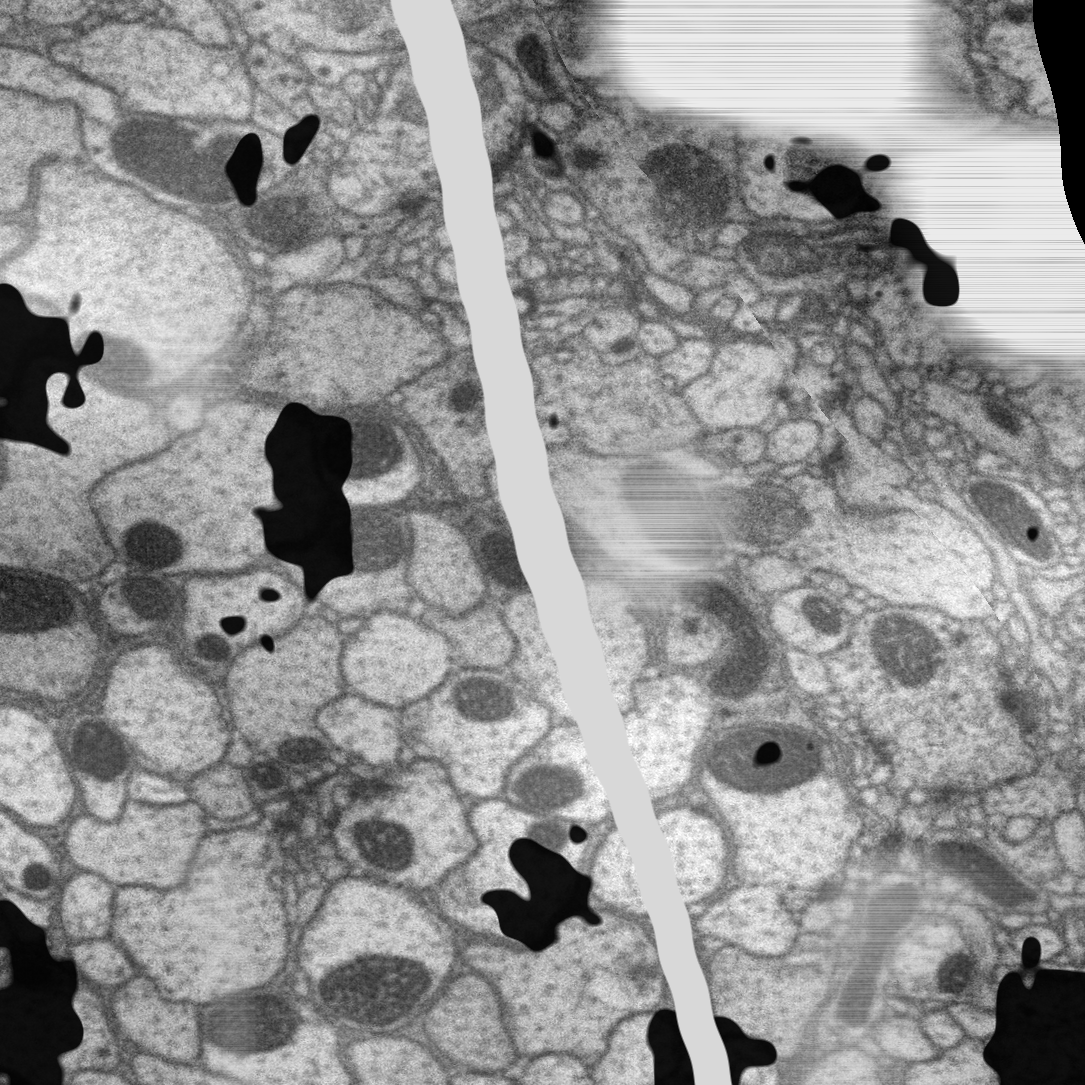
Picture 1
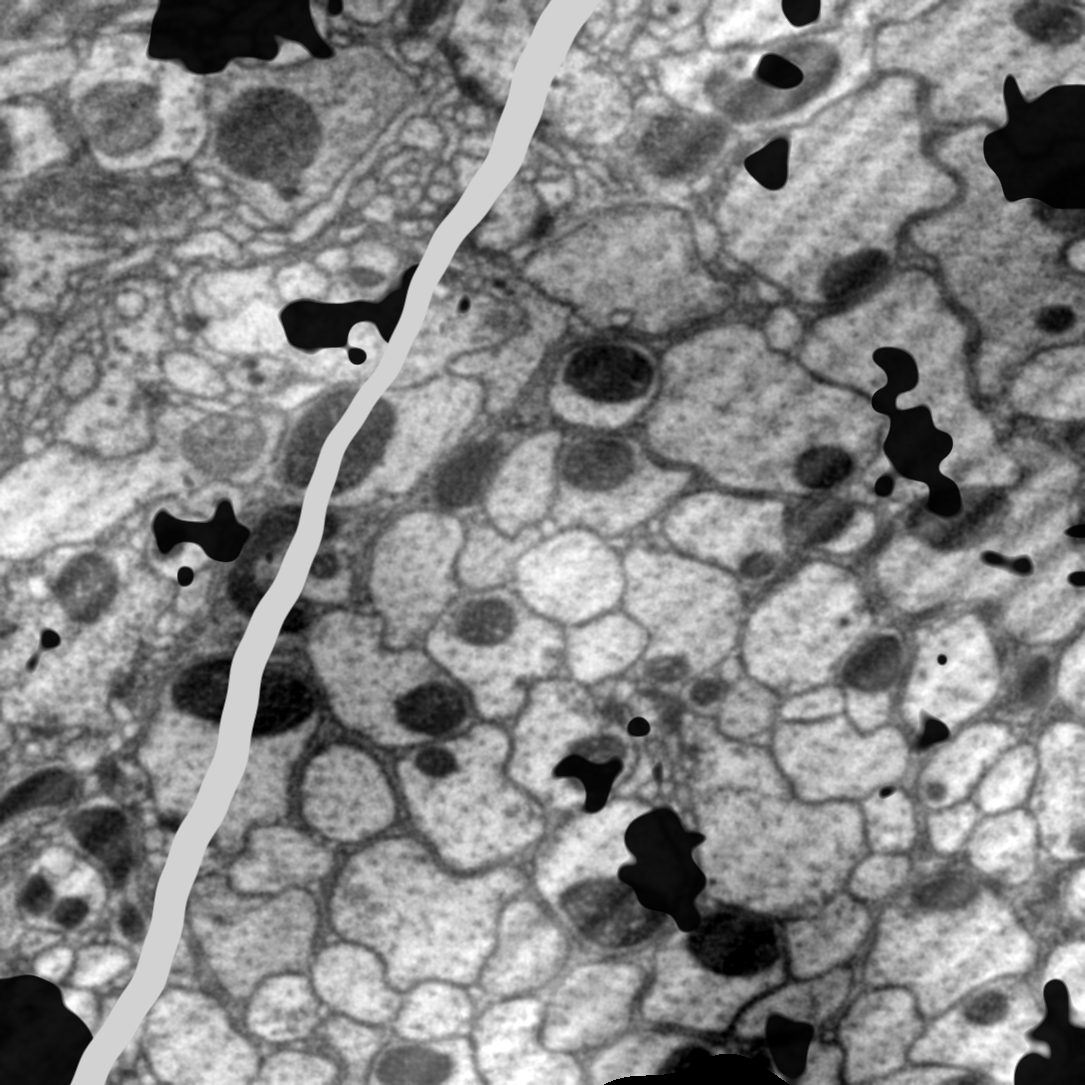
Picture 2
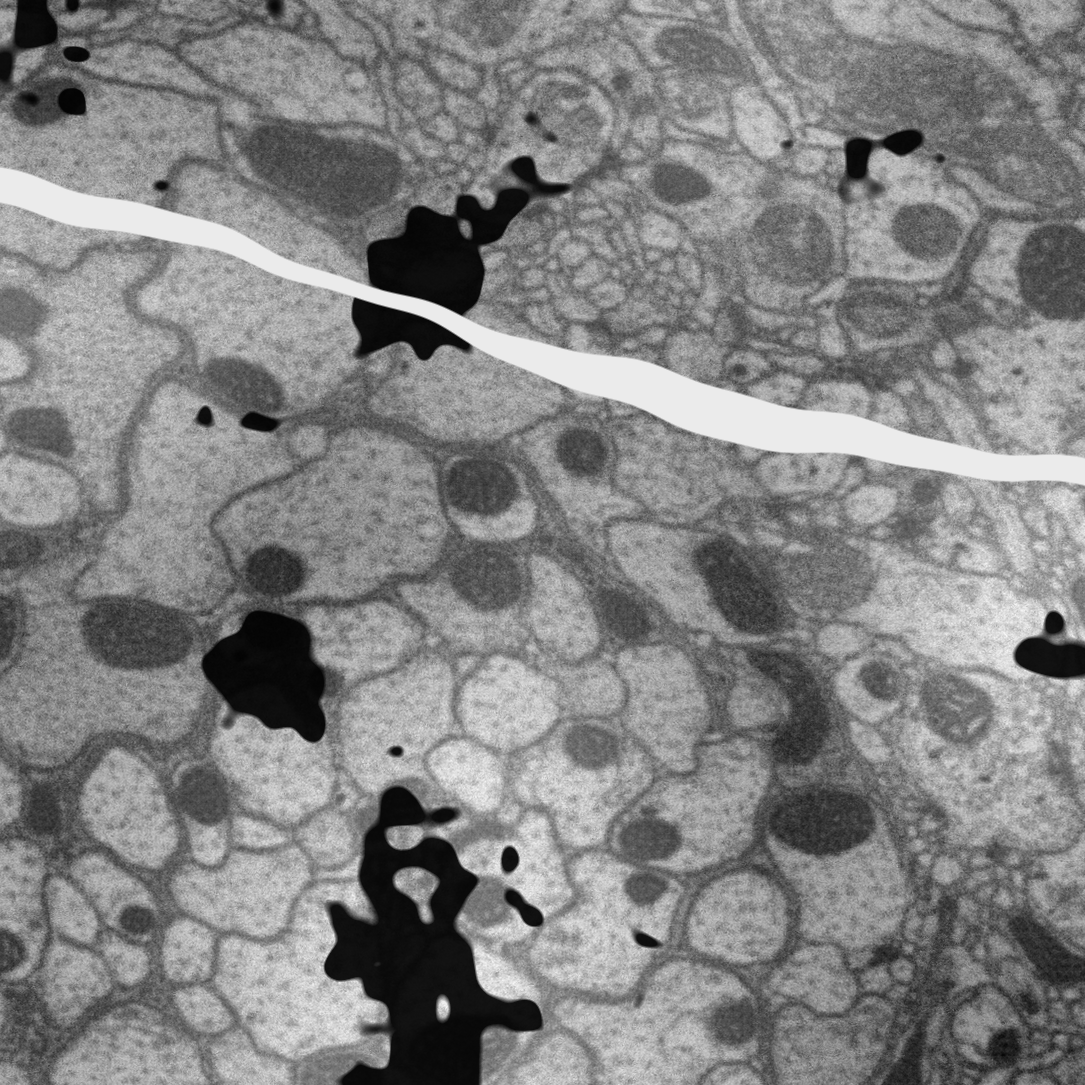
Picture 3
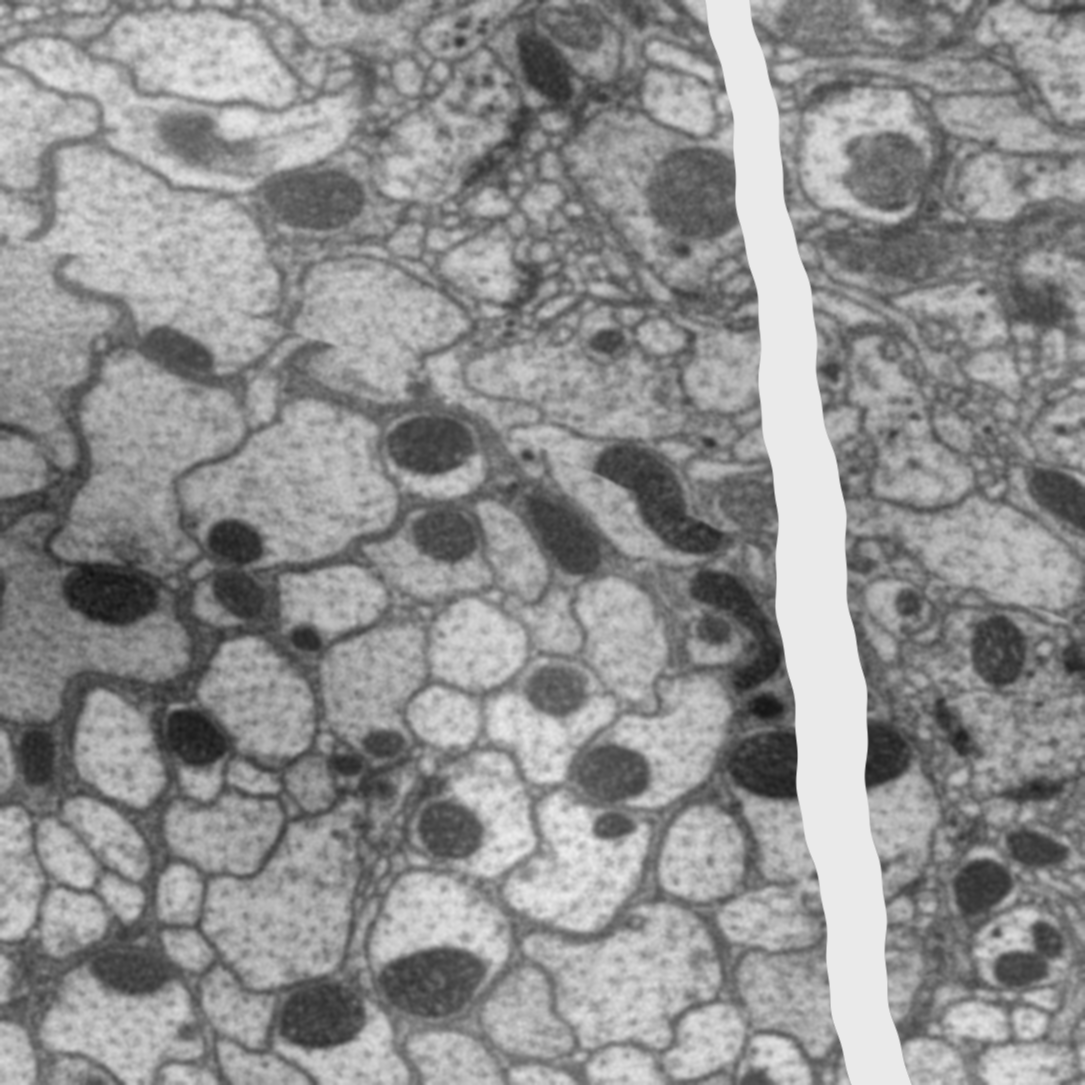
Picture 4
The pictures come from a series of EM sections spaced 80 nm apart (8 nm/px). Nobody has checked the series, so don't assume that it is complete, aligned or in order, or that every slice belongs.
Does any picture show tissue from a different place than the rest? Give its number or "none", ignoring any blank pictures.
none

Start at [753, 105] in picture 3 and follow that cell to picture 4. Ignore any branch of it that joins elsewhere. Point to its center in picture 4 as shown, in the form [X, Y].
[679, 100]

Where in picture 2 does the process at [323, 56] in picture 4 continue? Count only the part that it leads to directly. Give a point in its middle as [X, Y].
[679, 8]

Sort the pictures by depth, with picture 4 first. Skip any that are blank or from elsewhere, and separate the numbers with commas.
4, 2, 1, 3

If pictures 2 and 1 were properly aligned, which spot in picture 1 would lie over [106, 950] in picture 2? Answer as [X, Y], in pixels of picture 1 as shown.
[886, 1020]

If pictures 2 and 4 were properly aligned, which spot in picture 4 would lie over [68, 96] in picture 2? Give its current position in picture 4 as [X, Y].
[933, 147]

